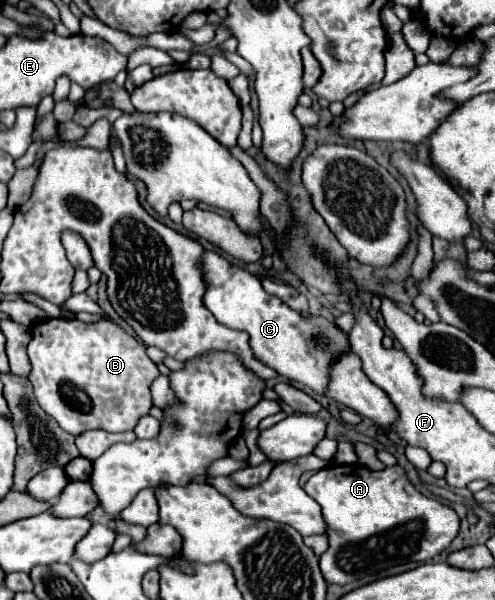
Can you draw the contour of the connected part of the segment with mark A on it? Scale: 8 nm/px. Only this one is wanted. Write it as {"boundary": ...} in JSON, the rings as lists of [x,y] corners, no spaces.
{"boundary":[[[329,465],[317,471],[303,487],[307,495],[311,495],[323,509],[325,521],[329,523],[329,549],[321,555],[321,573],[327,583],[351,583],[359,577],[373,575],[375,571],[407,563],[407,561],[429,561],[435,555],[439,555],[443,549],[451,545],[451,541],[457,537],[459,531],[459,517],[451,507],[441,505],[435,499],[425,497],[419,493],[409,479],[405,477],[405,471],[395,467],[385,467],[383,471],[371,471],[363,465]]]}

